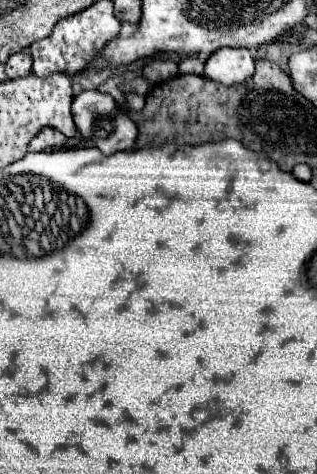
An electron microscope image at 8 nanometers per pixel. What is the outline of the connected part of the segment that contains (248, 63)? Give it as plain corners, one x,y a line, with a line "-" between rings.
219,48
205,62
205,78
233,86
249,80
255,72
255,60
247,48

